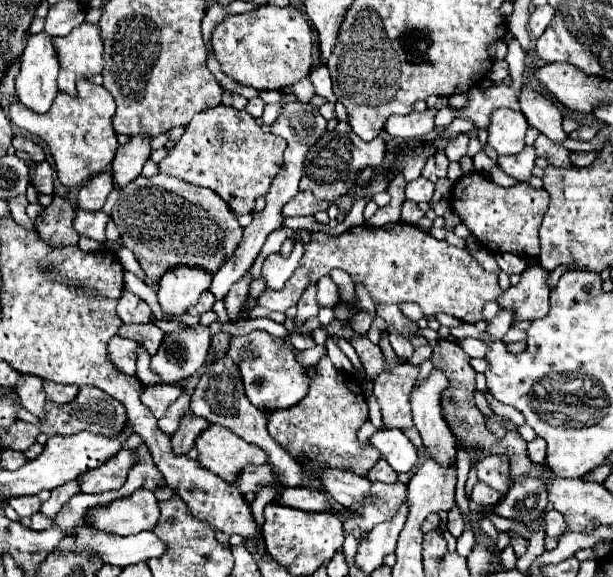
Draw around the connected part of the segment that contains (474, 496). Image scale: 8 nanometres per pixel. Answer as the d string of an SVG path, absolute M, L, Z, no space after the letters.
M475 486L473 492L471 492L471 500L477 506L493 506L501 500L501 496L503 496L501 492L491 490L489 486Z

